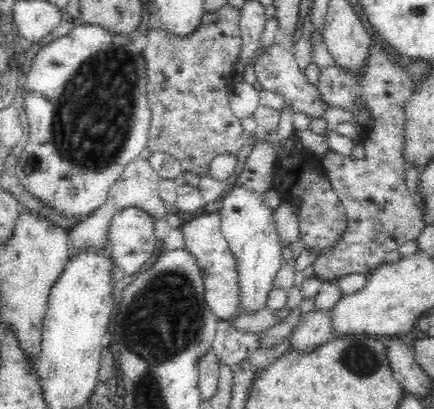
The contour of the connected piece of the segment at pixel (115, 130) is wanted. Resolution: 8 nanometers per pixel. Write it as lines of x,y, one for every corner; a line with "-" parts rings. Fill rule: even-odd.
82,23
74,26
66,36
52,40
46,44
42,50
36,54
33,63
26,76
24,84
23,103
25,106
24,114
26,115
27,145
24,147
16,174
23,184
23,187
36,198
47,202
56,210
63,213
64,216
88,216
93,210
96,210
108,196
109,188
120,178
120,173
129,165
129,162
140,159
140,153
147,148
149,141
149,128
152,120
152,111
150,108
147,93
147,66
143,52
138,51
134,45
135,41
128,34
112,34
104,26
99,24

